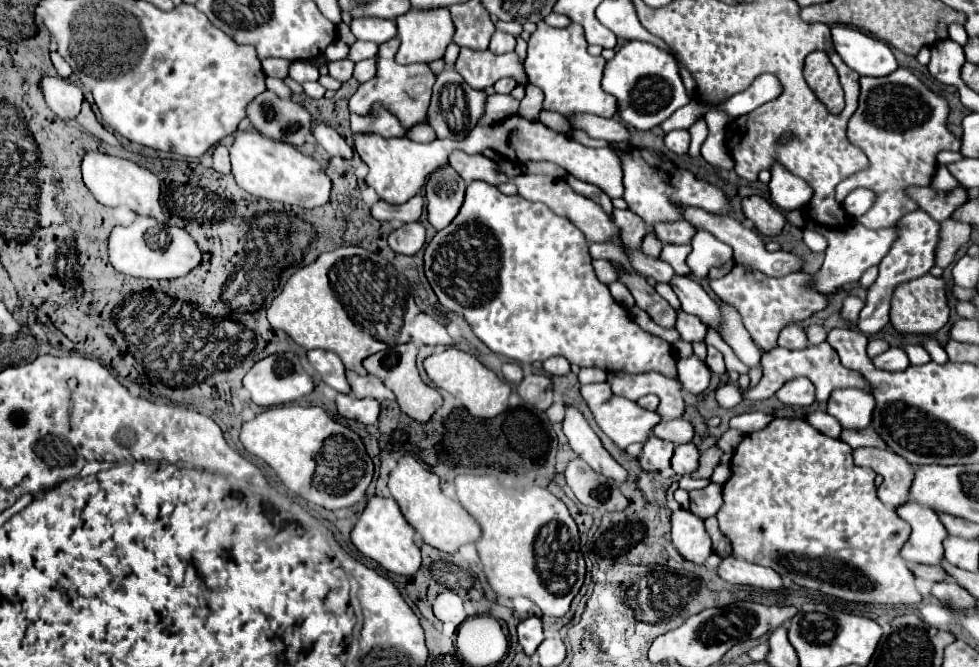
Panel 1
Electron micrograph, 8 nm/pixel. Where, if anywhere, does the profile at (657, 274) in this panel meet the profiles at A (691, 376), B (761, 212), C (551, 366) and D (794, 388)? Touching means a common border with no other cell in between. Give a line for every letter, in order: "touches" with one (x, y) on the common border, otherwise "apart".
A: apart
B: apart
C: apart
D: apart

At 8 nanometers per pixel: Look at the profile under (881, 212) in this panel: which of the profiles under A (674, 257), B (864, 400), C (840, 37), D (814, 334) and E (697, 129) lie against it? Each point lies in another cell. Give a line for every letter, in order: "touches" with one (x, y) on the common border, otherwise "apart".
A: apart
B: apart
C: touches (879, 76)
D: apart
E: apart

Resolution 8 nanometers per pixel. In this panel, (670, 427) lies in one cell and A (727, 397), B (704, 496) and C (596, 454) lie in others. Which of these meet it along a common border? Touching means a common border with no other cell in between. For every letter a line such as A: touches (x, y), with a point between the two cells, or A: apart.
A: apart
B: apart
C: apart

